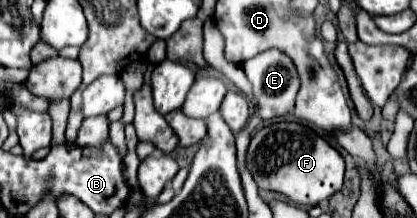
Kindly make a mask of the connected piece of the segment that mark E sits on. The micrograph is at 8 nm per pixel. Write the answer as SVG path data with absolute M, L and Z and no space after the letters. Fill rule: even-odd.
M277 49L263 51L261 55L245 61L243 71L253 85L253 97L257 101L257 111L259 111L261 119L281 117L293 109L295 95L299 91L299 77L297 77L297 71L295 71L291 59L285 53L279 53Z

